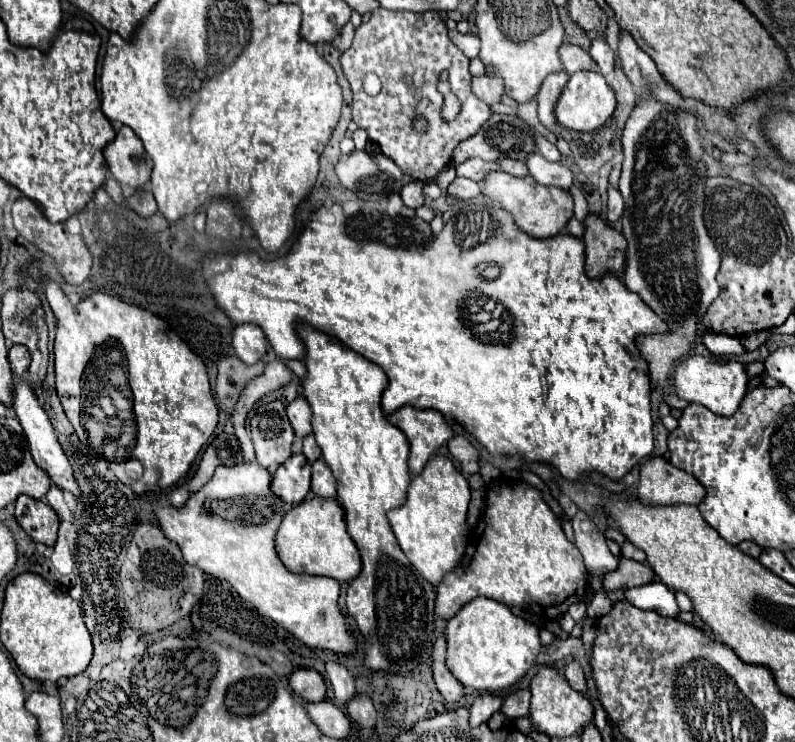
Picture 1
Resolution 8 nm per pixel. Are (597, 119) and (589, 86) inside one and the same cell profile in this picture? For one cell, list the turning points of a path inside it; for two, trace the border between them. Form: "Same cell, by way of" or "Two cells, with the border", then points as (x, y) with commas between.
Same cell, by way of (595, 119)

